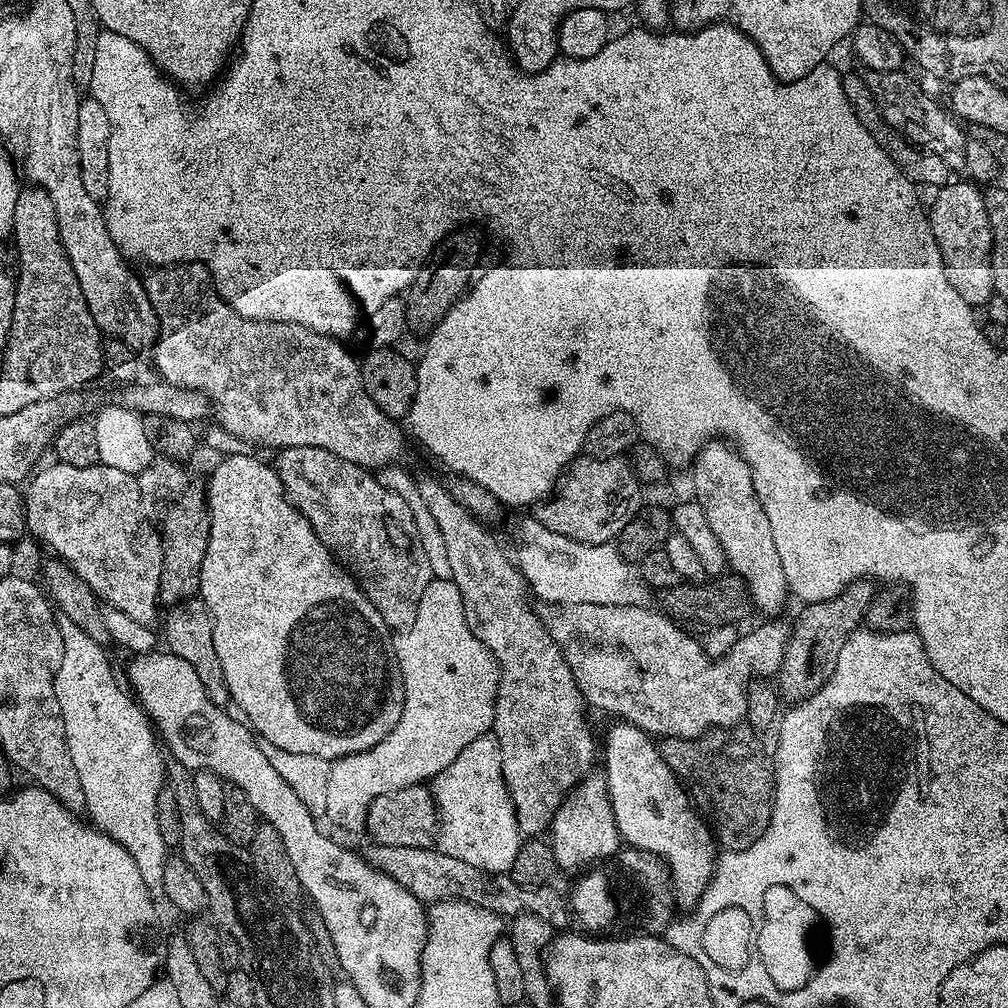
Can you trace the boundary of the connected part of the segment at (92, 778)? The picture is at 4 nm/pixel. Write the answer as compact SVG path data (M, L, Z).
M60 620L60 633L64 649L62 666L58 666L58 674L54 678L54 694L58 698L66 730L66 746L70 750L70 758L74 758L74 767L78 769L78 778L81 779L83 793L86 794L87 815L92 815L90 820L95 827L114 838L114 842L118 842L118 846L122 846L126 854L130 854L130 858L138 862L138 874L142 874L142 882L146 882L149 894L153 898L163 897L162 874L170 858L170 846L162 842L156 817L156 759L162 753L162 748L154 725L144 715L144 709L126 691L125 685L116 681L112 664L104 653L105 645L94 642L94 638L86 634L86 630L78 630L78 626L74 626L74 622L69 620Z

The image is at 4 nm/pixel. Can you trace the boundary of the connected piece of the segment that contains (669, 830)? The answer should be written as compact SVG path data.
M616 722L612 729L608 732L608 737L602 740L602 771L606 782L608 783L608 793L610 794L610 802L614 810L614 818L618 822L618 830L620 831L621 841L625 845L637 848L638 850L652 851L658 856L663 856L665 862L668 864L668 870L671 873L671 891L674 893L674 900L677 905L684 910L691 910L696 907L696 903L700 901L700 896L707 890L708 883L712 880L712 874L716 871L716 862L718 859L718 845L712 835L712 829L708 827L703 816L696 811L685 787L674 774L674 770L670 770L670 766L662 758L657 741L648 733L643 732L642 729L636 728L633 724L626 724L623 722Z

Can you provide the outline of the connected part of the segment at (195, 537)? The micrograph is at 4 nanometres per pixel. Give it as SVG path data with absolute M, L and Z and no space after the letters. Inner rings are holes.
M193 479L182 498L167 505L164 525L159 525L162 546L162 582L160 583L160 603L164 606L182 604L199 593L202 578L202 558L206 558L206 546L210 542L210 514L206 484L203 479Z

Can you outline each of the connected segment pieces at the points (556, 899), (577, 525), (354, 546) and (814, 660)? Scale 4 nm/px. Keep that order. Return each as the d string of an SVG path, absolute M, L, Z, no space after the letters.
M369 843L368 849L363 849L364 860L374 870L382 870L398 886L406 886L414 898L423 900L431 906L438 900L465 900L474 906L482 906L501 918L513 918L520 914L530 913L544 919L556 930L585 931L584 918L568 905L568 886L553 879L536 888L524 888L514 882L510 874L493 874L483 872L470 862L462 862L458 858L450 858L450 854L441 852L439 847L419 848L418 846L386 846L385 844Z
M579 455L563 472L556 482L556 487L535 505L534 518L546 530L554 534L564 536L579 544L612 544L616 536L634 518L634 514L640 511L642 485L640 479L634 474L631 463L627 459L615 456L614 458L594 458L593 456Z
M318 446L281 448L275 456L274 467L288 501L303 514L306 522L310 522L314 534L318 534L332 555L355 576L356 583L374 610L382 614L389 629L409 628L414 622L414 614L418 614L422 590L426 590L428 583L433 580L434 572L428 561L428 552L424 549L424 540L420 537L420 528L416 525L416 516L411 506L400 497L401 493L386 490L379 475L369 469L359 468L354 462L346 462L346 458L338 458L338 454L330 454L330 450L322 450Z
M871 579L856 580L846 590L842 590L842 594L826 602L801 607L796 625L791 625L784 661L778 673L778 692L785 701L807 702L828 681L834 666L838 666L838 654L842 654L846 638L850 638L850 634L861 627L866 610L877 591L877 585Z

